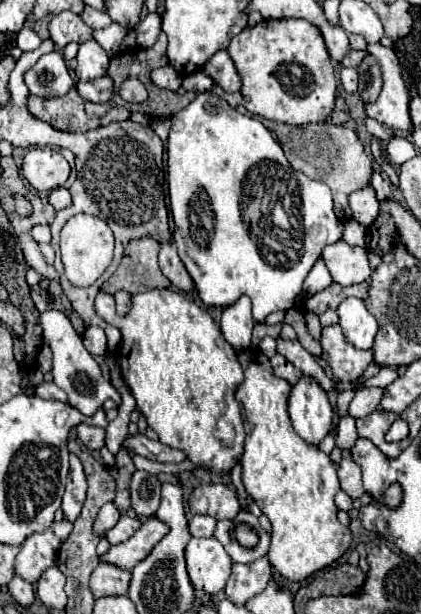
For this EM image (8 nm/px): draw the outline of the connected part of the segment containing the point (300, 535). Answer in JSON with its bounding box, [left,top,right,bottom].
[235,347,351,581]

